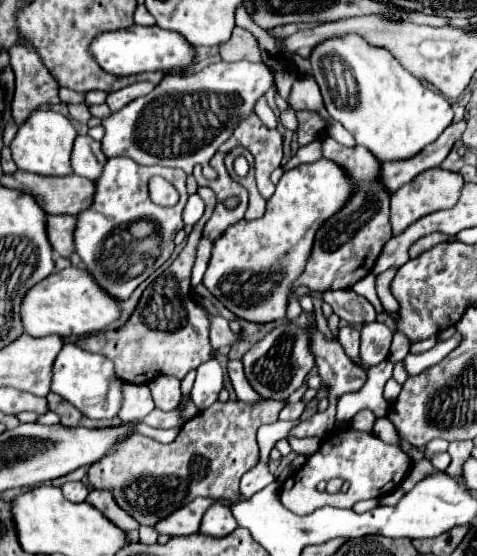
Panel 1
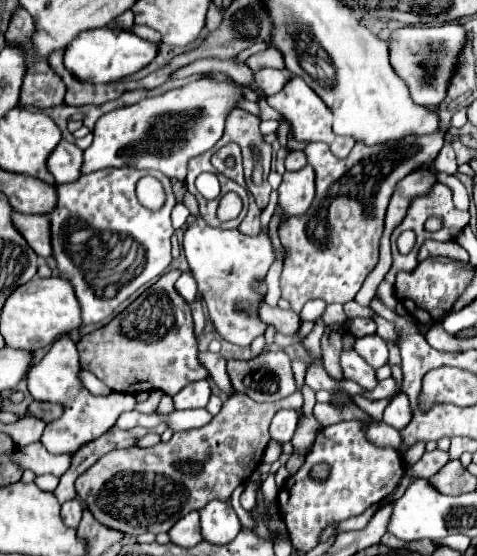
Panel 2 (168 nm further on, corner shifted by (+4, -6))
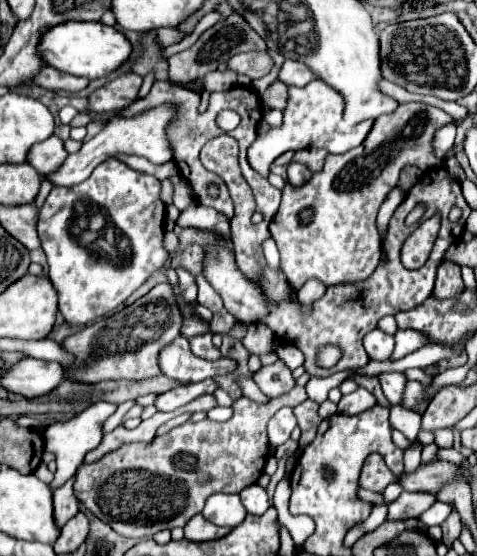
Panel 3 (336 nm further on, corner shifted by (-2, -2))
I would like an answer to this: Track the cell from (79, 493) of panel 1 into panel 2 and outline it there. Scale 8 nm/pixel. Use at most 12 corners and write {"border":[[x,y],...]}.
{"border":[[79,500],[61,506],[65,526],[77,528],[83,506]]}

